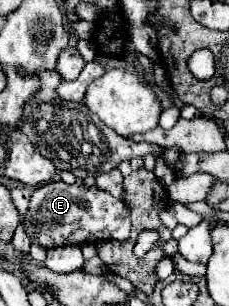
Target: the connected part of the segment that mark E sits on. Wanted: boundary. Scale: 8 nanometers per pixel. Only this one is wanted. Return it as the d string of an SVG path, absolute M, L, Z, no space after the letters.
M63 181L47 183L33 191L27 215L25 231L31 243L51 249L63 245L81 245L97 241L125 241L129 237L129 209L127 205L107 191L87 185L65 185Z

